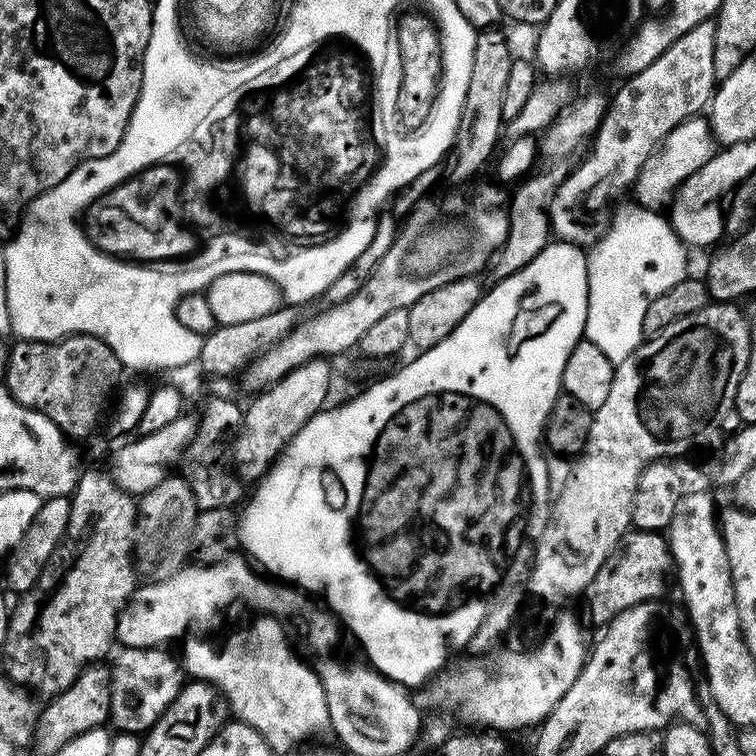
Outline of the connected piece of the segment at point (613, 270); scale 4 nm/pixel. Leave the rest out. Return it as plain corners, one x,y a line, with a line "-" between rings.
621,203
621,208
611,213
612,225
603,229
593,252
587,253
588,305
583,339
592,342
613,365
630,358
645,339
642,318
646,318
646,306
689,275
690,252
672,229
671,219
655,207
636,203

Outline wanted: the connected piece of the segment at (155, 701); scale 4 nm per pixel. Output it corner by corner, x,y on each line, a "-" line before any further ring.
129,646
114,663
112,675
112,697
110,698
110,706
112,714
110,717
111,723
116,723
115,726
119,731
130,732
133,734
143,734
148,729
154,726
154,722
158,722
158,718
170,706
170,702
174,702
174,698
180,693
180,689
186,683
186,672
182,667
181,661
176,660
168,653
169,649
164,646
155,648
138,648

